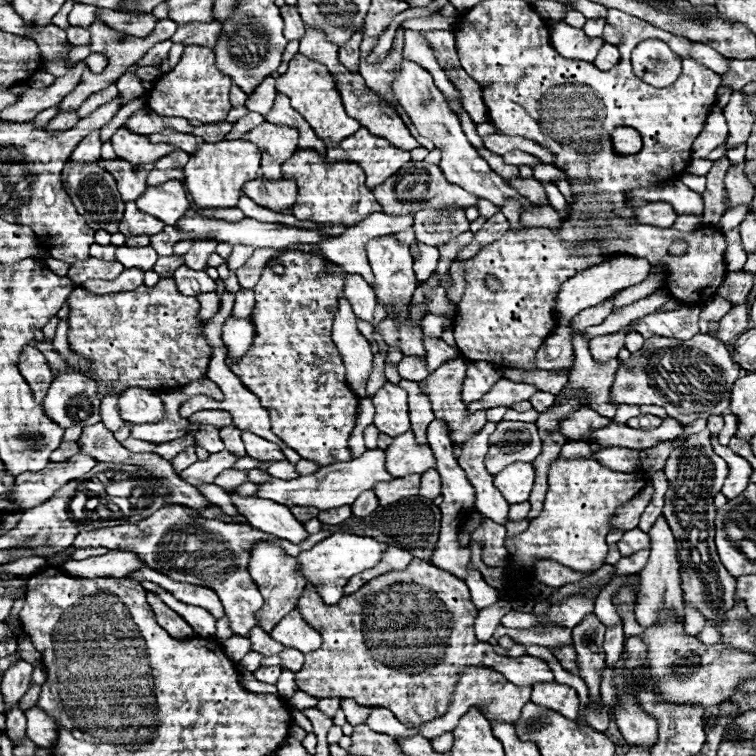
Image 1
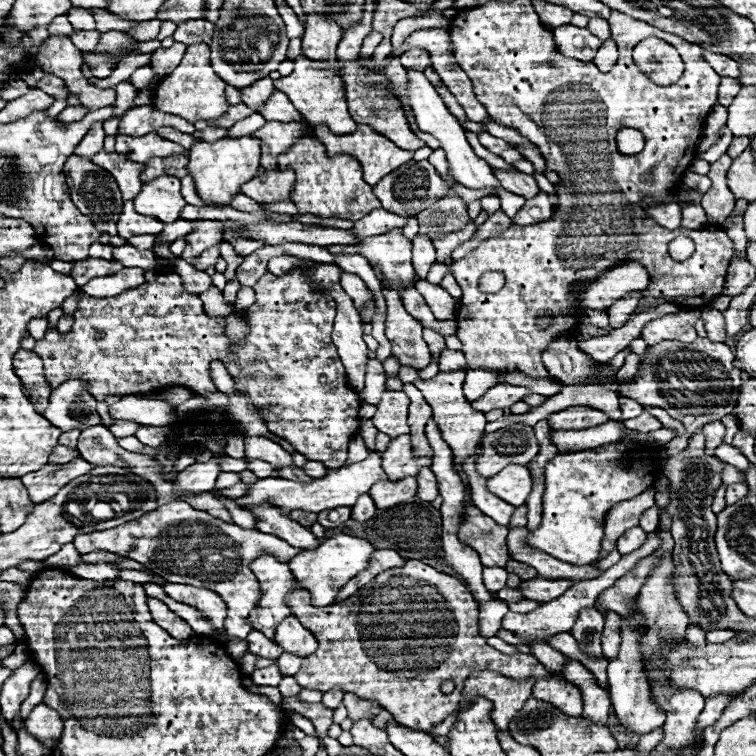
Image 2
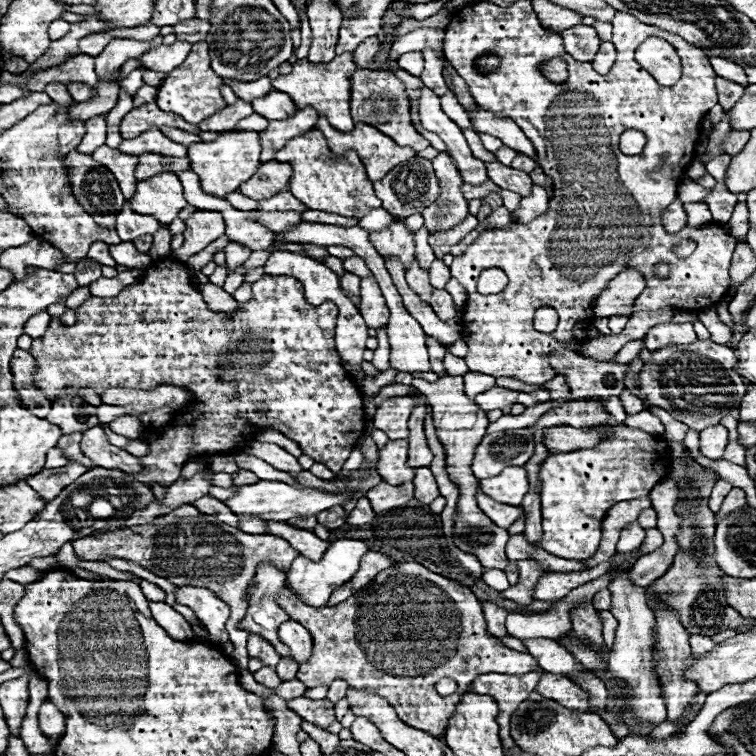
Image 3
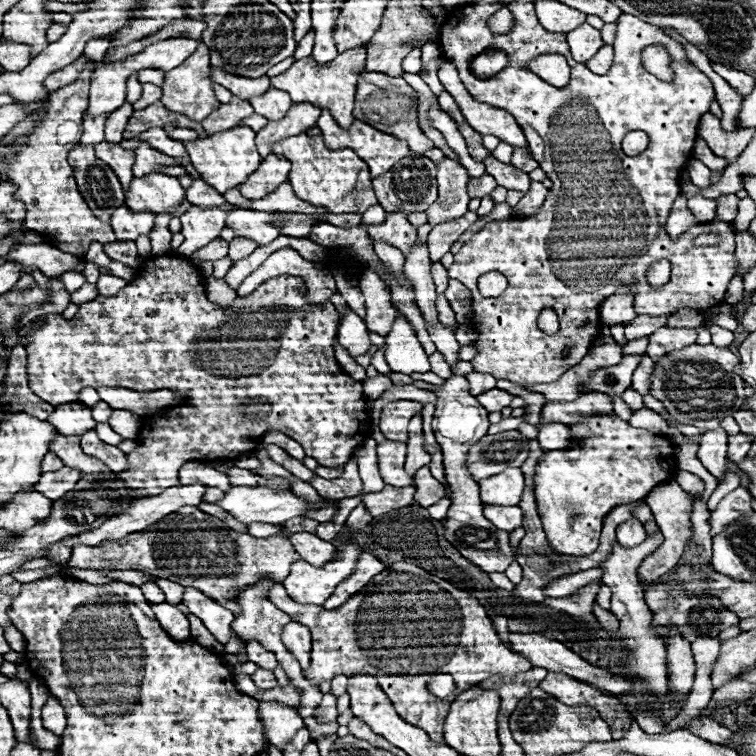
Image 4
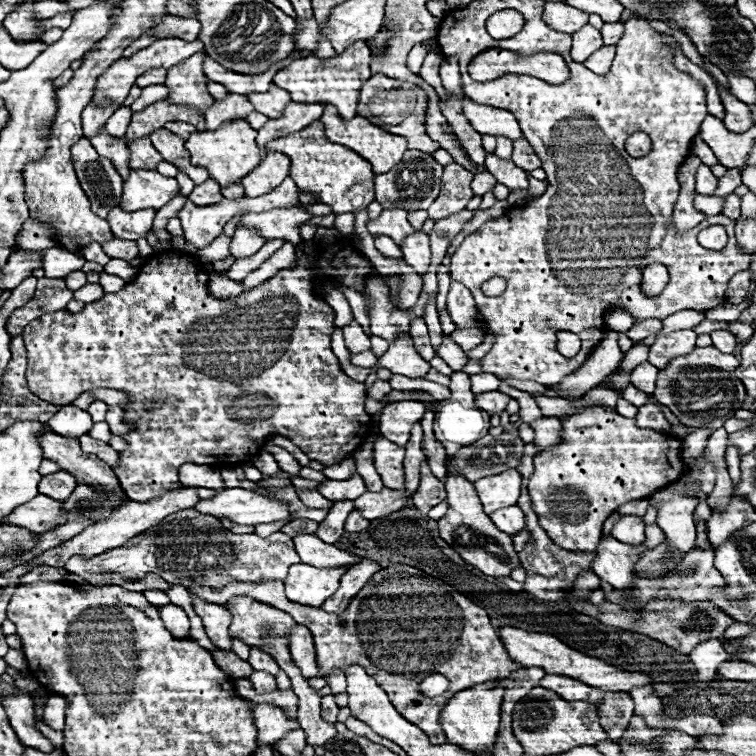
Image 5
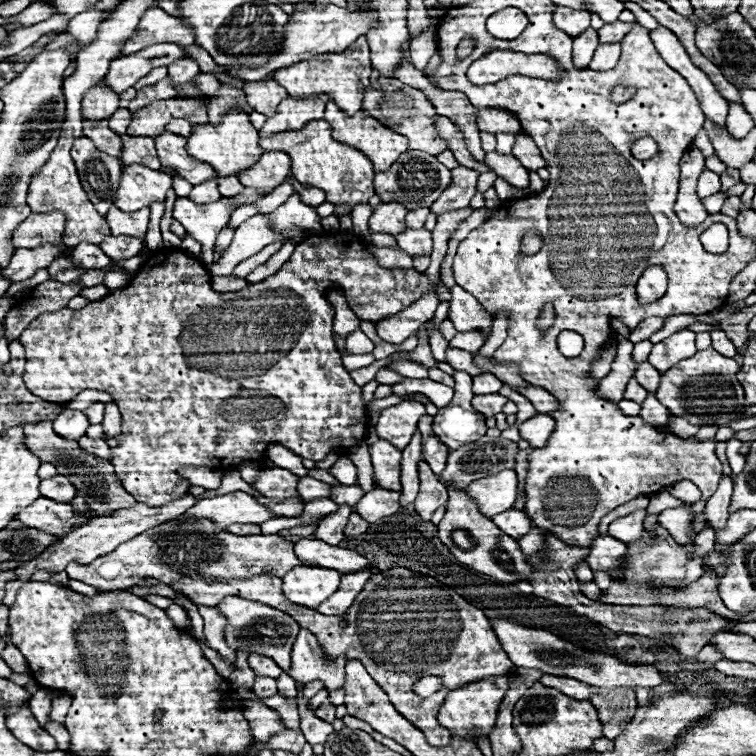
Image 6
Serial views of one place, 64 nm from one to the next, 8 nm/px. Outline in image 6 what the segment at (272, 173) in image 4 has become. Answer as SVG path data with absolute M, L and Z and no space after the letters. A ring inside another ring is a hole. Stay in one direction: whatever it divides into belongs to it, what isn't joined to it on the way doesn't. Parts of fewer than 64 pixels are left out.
M264 152L260 160L238 178L246 188L272 190L290 174L290 156L284 152Z

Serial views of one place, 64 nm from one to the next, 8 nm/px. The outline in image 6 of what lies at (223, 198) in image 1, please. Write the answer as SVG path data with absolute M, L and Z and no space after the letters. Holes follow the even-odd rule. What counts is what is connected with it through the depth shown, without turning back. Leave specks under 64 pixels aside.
M238 108L228 112L218 126L194 124L192 134L188 136L186 150L194 160L210 164L216 170L218 178L238 176L240 172L248 170L252 164L256 164L256 160L264 154L264 150L258 146L258 130L250 124L248 114Z

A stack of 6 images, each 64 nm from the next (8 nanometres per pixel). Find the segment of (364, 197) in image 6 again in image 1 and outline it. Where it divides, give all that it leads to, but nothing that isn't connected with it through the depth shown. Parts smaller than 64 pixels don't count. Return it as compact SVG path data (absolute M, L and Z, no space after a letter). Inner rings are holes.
M298 150L282 166L282 176L292 178L298 186L298 198L292 206L292 214L298 220L310 220L318 224L344 224L354 226L356 222L368 218L372 212L382 212L380 204L372 196L372 190L364 184L364 172L358 164L336 162L324 168L324 156L316 150Z

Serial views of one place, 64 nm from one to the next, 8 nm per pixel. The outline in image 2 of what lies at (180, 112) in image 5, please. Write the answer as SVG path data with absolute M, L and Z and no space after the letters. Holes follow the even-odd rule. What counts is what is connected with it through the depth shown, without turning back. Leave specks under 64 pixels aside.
M134 106L128 110L120 122L120 134L128 136L144 136L148 132L158 130L160 126L172 126L180 132L194 134L194 124L188 124L188 120L180 120L178 116L168 116L152 106Z

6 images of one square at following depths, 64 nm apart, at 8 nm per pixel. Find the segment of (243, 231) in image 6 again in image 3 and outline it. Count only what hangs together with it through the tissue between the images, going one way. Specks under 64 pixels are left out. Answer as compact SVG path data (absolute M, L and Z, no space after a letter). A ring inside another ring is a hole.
M230 242L230 244L224 248L224 254L226 254L226 262L228 262L228 272L234 272L236 268L240 268L240 266L248 260L250 250L246 250L246 248L240 246L240 244Z

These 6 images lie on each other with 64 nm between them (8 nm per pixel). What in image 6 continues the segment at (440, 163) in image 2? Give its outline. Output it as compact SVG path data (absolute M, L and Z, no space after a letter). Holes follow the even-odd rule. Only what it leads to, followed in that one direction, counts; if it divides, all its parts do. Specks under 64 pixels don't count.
M458 166L450 170L452 174L452 182L450 186L440 194L440 198L436 200L436 204L432 204L430 212L440 216L448 210L458 210L458 208L466 208L472 200L472 196L476 194L476 180L478 180L478 172Z

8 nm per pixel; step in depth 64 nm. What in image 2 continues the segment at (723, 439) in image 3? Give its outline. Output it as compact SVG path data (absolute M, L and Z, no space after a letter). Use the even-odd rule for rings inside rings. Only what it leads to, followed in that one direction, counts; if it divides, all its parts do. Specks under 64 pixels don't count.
M708 422L702 430L706 434L706 444L708 444L708 452L714 452L714 448L718 448L722 444L722 436L724 436L724 424L722 422Z

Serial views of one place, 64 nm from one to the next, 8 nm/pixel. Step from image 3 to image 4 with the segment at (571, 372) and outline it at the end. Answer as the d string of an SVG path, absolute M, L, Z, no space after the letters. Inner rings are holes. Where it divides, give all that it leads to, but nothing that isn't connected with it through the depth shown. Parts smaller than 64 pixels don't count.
M642 354L624 356L620 364L594 370L590 374L588 382L582 384L582 390L584 392L602 392L602 394L608 394L612 398L620 396L626 388L630 388L632 372L640 364L640 360L642 360Z

